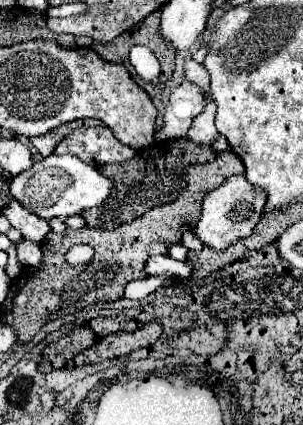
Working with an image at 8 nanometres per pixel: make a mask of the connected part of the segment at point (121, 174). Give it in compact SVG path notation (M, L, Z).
M185 137L185 139L167 141L167 143L165 141L155 143L149 149L139 149L135 157L125 163L99 167L103 175L113 179L115 187L111 191L109 201L105 201L105 205L85 211L83 217L89 227L97 227L97 229L115 229L127 221L133 221L157 205L175 201L175 197L179 197L185 187L185 169L193 163L197 165L197 163L215 161L215 157L217 153L211 147L195 145L193 141L187 141Z

